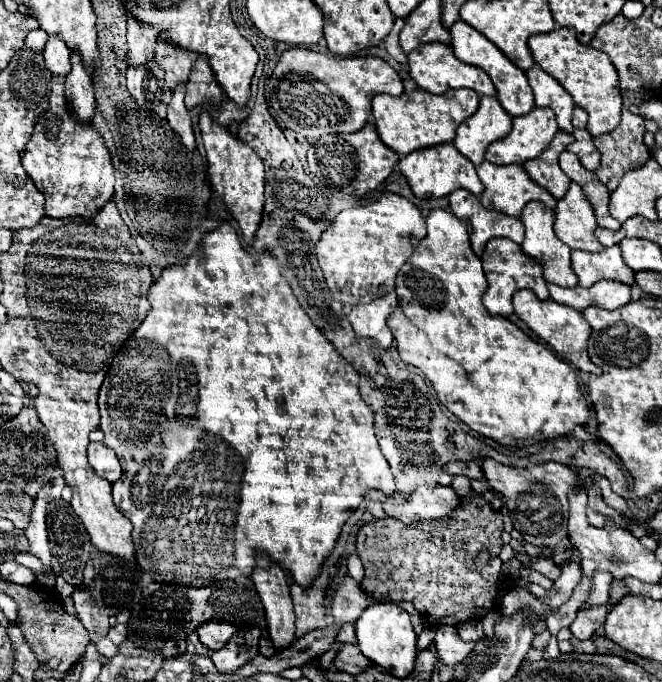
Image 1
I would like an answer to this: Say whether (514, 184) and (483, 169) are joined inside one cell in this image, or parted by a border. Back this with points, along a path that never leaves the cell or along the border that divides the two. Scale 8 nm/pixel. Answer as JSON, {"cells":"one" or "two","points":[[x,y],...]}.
{"cells":"one","points":[[493,185]]}

